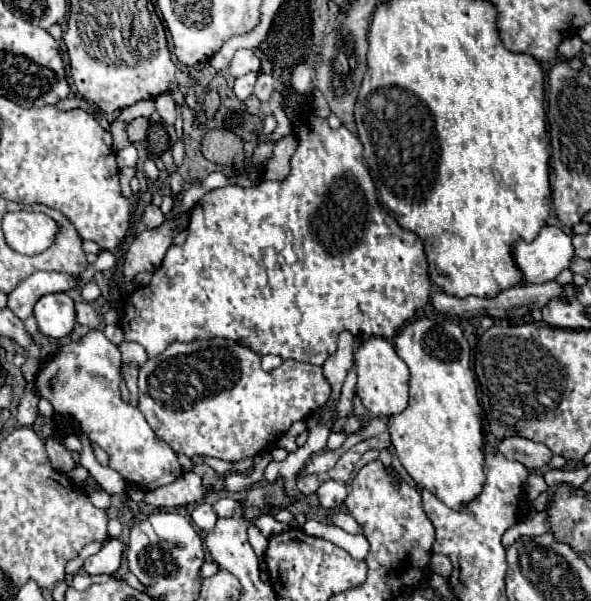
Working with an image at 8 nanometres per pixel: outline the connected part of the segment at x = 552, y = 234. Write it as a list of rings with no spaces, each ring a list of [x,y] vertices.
[[[543,226],[533,242],[517,240],[511,254],[527,284],[555,280],[559,272],[569,268],[569,262],[575,256],[571,236],[557,226]]]

